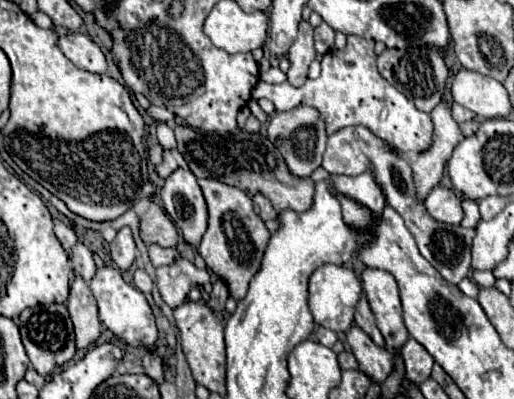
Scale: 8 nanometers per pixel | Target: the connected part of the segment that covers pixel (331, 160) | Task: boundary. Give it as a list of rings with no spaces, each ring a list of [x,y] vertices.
[[[350,126],[334,132],[328,138],[326,154],[324,154],[324,168],[330,174],[346,174],[358,176],[370,168],[374,172],[374,180],[382,184],[382,192],[386,192],[386,204],[392,206],[402,218],[410,234],[416,238],[420,254],[432,262],[432,266],[442,274],[444,280],[452,284],[460,284],[470,272],[470,244],[474,238],[474,228],[452,226],[452,224],[438,224],[428,212],[422,200],[418,200],[414,192],[414,176],[410,172],[410,164],[402,156],[394,156],[394,152],[386,152],[386,142],[374,136],[366,126]]]

